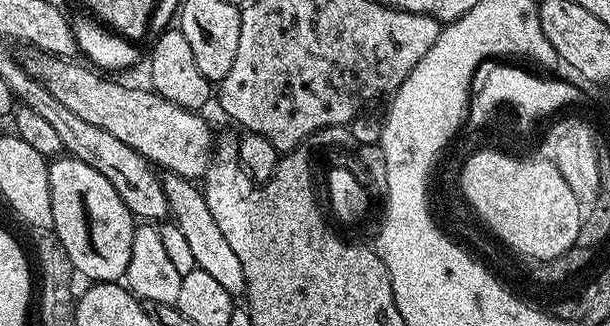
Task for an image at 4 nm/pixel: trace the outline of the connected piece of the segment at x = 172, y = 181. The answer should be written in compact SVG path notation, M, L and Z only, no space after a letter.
M165 172L160 177L160 182L163 186L163 194L167 194L172 223L177 224L179 230L183 230L187 238L187 247L195 257L196 267L199 270L207 270L207 274L211 274L211 278L216 278L219 286L227 290L227 294L235 298L240 297L245 291L243 266L240 265L235 250L231 250L231 245L227 243L226 236L219 231L219 225L215 223L215 217L205 201L204 191L194 181L174 172Z

